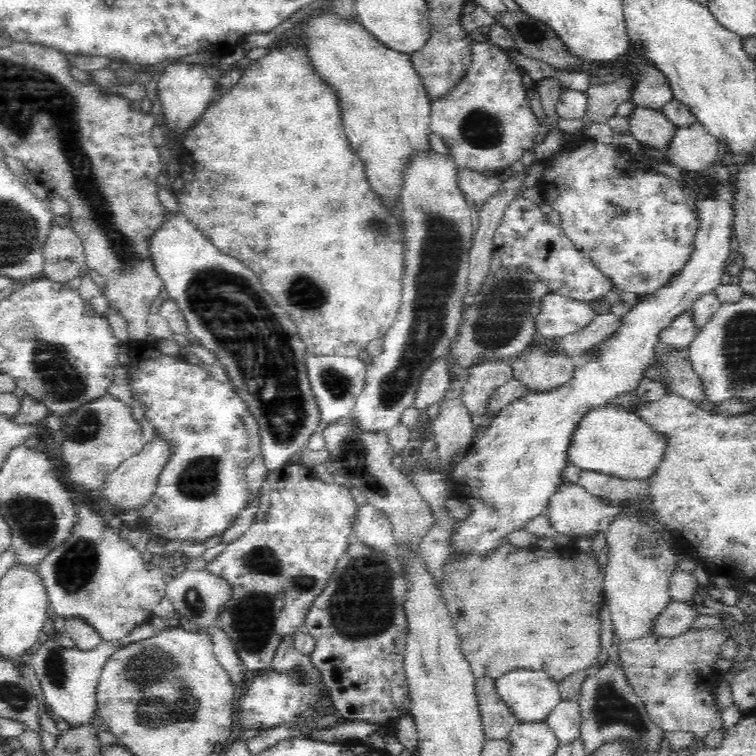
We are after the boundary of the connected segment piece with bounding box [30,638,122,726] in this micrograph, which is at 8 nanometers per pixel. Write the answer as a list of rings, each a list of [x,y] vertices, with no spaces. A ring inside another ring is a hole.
[[[54,638],[37,645],[33,649],[30,663],[40,680],[48,710],[55,712],[56,716],[63,718],[70,726],[87,723],[97,710],[95,692],[100,671],[108,658],[119,650],[120,642],[122,639],[107,641],[101,639],[94,650],[88,652],[83,652],[78,647],[63,647],[54,641]]]

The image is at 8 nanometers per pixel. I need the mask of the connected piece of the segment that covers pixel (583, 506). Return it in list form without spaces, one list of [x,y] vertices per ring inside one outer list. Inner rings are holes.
[[[560,482],[554,494],[549,498],[547,516],[556,532],[570,537],[588,536],[590,539],[602,535],[607,530],[614,516],[618,516],[622,506],[609,503],[609,500],[590,494],[582,485]]]

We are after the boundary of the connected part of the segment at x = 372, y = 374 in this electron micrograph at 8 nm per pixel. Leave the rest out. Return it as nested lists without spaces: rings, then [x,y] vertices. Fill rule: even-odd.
[[[436,151],[422,152],[414,156],[406,168],[402,192],[402,231],[403,231],[403,273],[401,280],[401,303],[390,328],[383,336],[382,350],[369,358],[367,384],[358,396],[349,418],[350,432],[386,433],[401,423],[402,414],[411,407],[417,396],[420,380],[431,362],[447,356],[450,341],[455,335],[461,320],[462,302],[466,296],[469,279],[469,252],[473,243],[471,210],[473,206],[465,199],[457,187],[458,166],[452,155]]]

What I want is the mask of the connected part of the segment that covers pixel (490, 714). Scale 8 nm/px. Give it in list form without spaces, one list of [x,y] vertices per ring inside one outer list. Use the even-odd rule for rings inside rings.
[[[489,676],[475,677],[477,707],[485,738],[500,740],[508,738],[517,720],[510,707],[498,694],[497,679]]]

